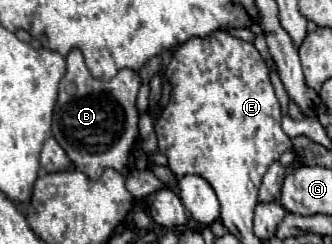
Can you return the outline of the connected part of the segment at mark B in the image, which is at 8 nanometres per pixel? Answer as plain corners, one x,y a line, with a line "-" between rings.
73,49
67,55
67,73
59,83
59,99
53,113
53,137
65,149
75,169
97,181
105,169
129,173
129,157
139,141
137,93
141,77
133,69
121,69
111,81
91,77
83,55

